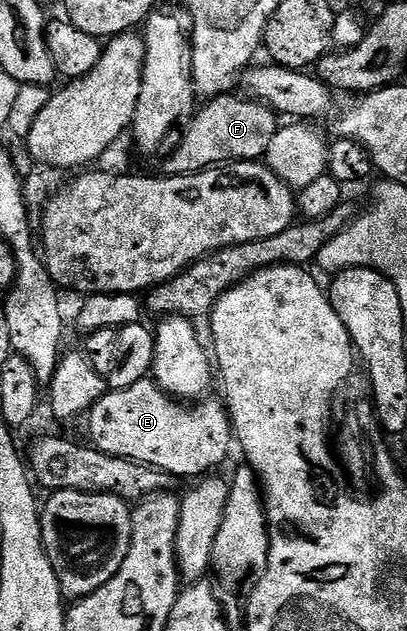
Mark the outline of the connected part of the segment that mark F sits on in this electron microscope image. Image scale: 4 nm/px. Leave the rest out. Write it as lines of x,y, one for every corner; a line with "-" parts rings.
249,95
234,96
211,97
203,104
206,105
203,109
201,106
189,118
187,125
190,126
181,130
182,138
179,139
174,154
166,161
165,172
169,176
199,173
232,161
257,161
265,158
268,147
280,128
279,114

